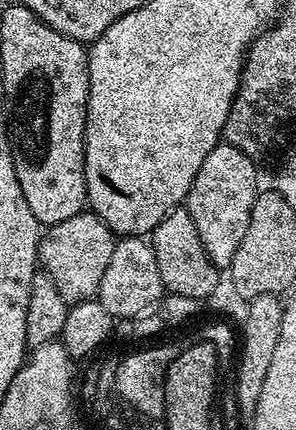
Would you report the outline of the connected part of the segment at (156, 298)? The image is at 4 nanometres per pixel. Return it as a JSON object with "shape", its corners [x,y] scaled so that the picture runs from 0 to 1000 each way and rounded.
{"shape":[[[416,549],[402,553],[385,574],[385,586],[372,593],[368,614],[345,635],[345,663],[331,679],[331,700],[358,728],[372,728],[382,744],[446,742],[459,733],[483,733],[490,723],[527,712],[557,684],[547,663],[547,644],[534,644],[534,616],[520,600],[510,567],[476,549]]]}

